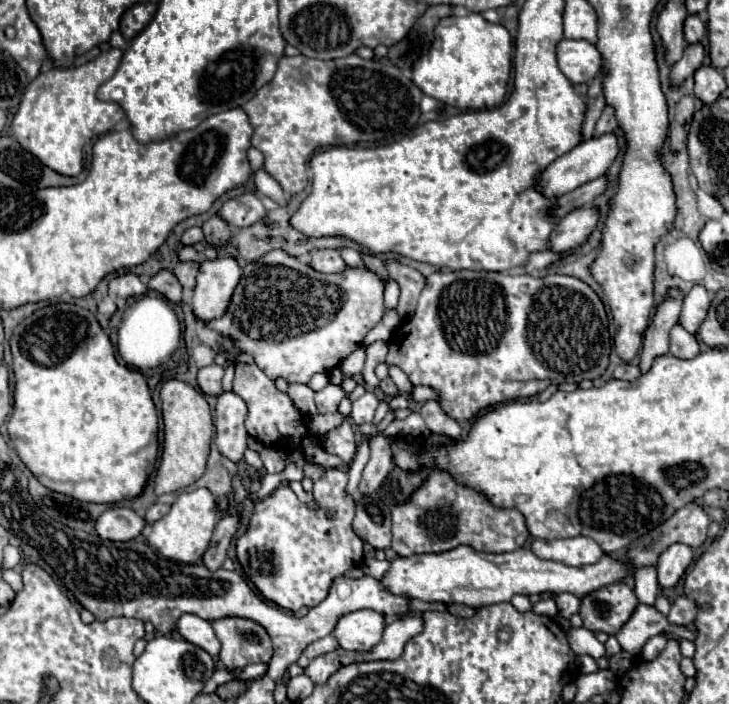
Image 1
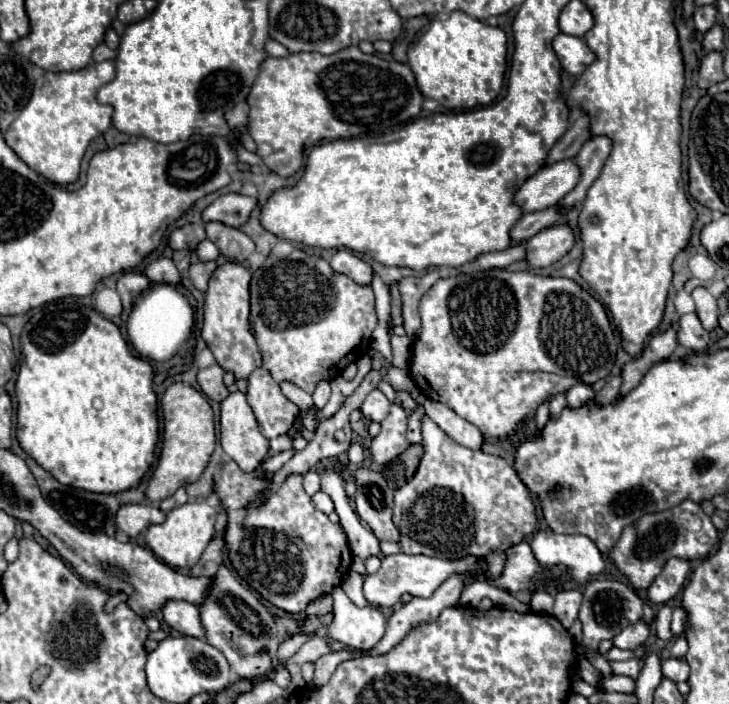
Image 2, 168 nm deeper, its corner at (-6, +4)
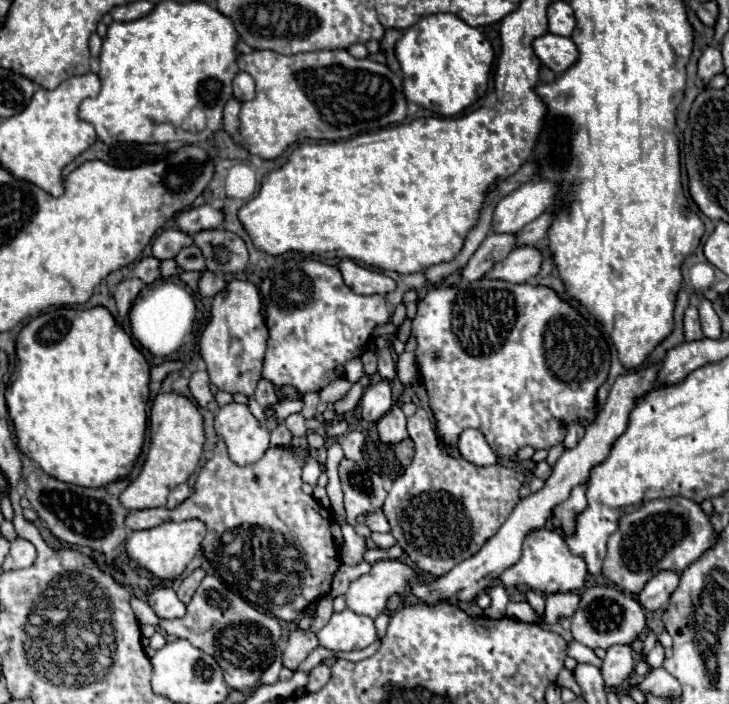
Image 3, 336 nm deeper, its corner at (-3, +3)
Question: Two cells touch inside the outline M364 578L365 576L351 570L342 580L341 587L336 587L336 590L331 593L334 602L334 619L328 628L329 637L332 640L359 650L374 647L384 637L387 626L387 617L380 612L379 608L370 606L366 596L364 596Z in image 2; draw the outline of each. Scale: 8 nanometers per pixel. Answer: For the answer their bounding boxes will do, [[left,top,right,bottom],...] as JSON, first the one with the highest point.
[[341,570,370,607],[328,587,387,650]]

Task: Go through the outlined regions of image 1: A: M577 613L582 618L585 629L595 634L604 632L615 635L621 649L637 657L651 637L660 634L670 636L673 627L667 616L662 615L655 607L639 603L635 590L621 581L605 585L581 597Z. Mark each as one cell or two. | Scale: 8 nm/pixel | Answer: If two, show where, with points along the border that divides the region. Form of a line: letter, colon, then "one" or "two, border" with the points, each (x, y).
A: two, border (639, 603), (615, 633), (616, 635)

